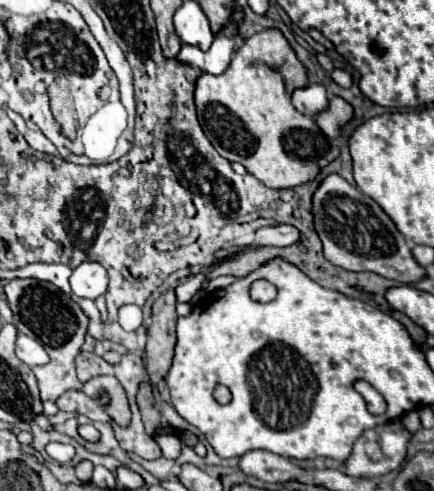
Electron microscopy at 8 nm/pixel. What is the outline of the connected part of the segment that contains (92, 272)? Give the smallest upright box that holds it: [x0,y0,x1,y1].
[71,262,107,298]

